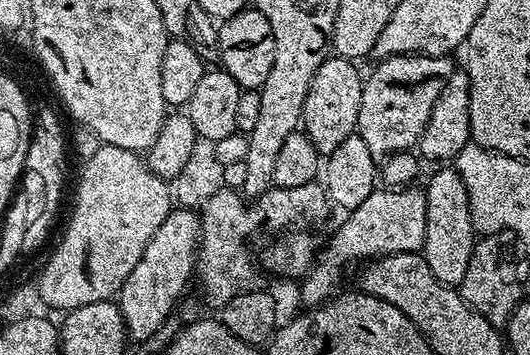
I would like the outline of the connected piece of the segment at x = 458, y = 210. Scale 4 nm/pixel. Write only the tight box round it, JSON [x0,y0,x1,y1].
[422,167,477,287]

